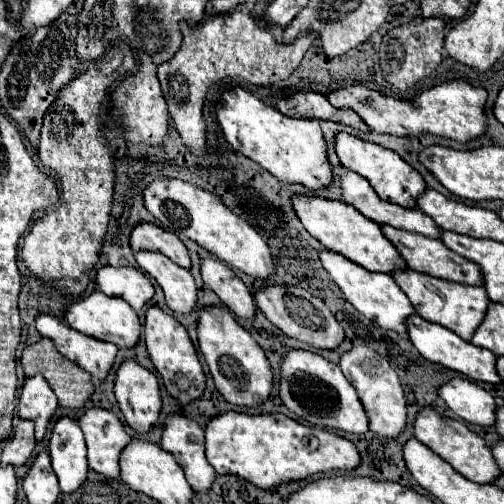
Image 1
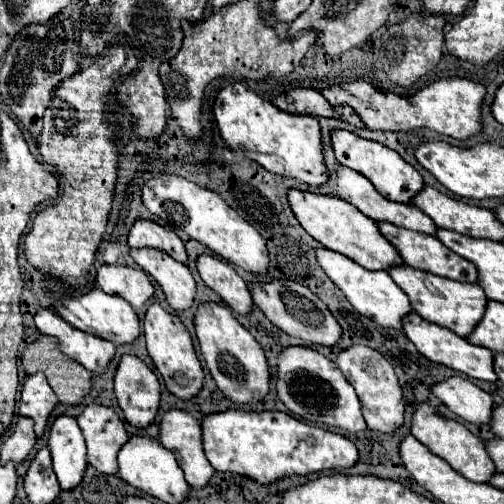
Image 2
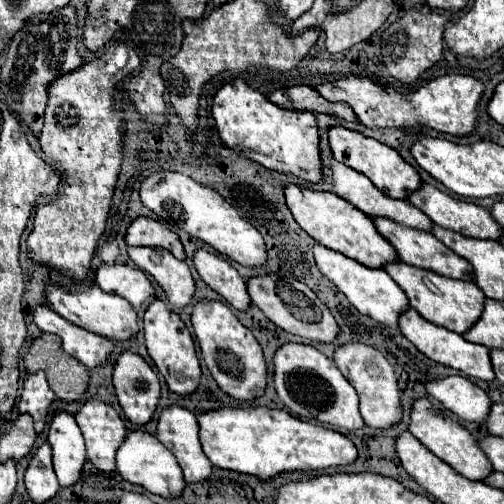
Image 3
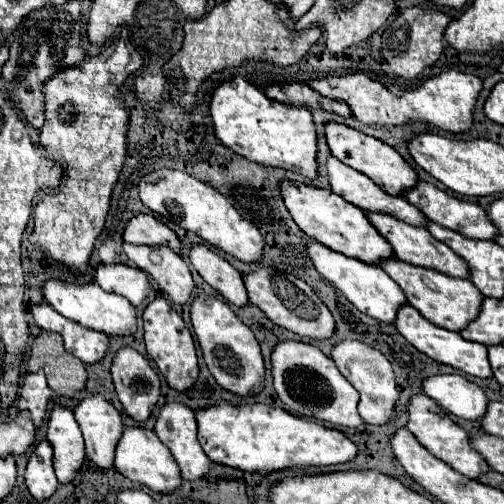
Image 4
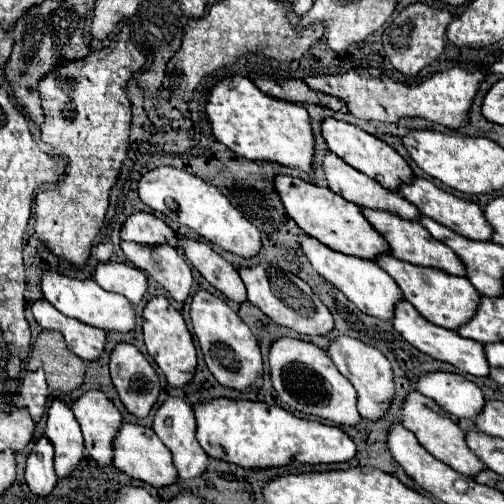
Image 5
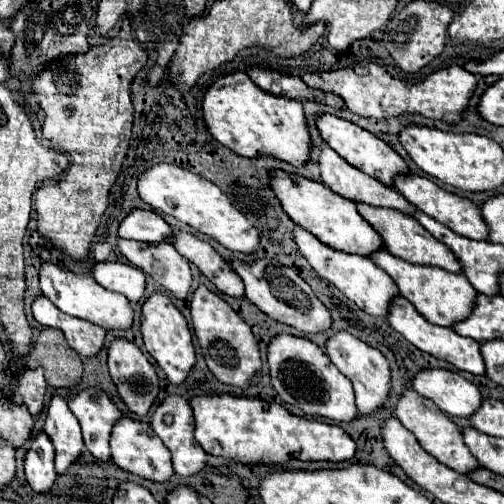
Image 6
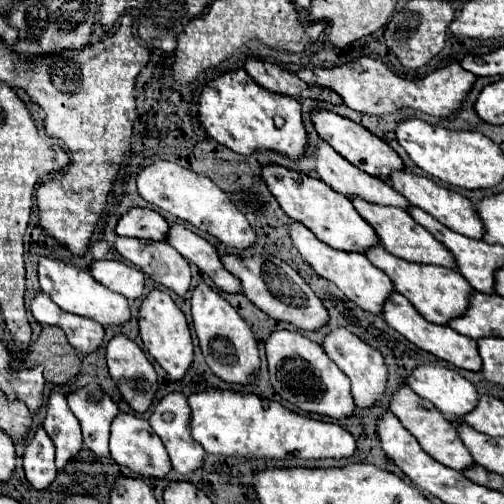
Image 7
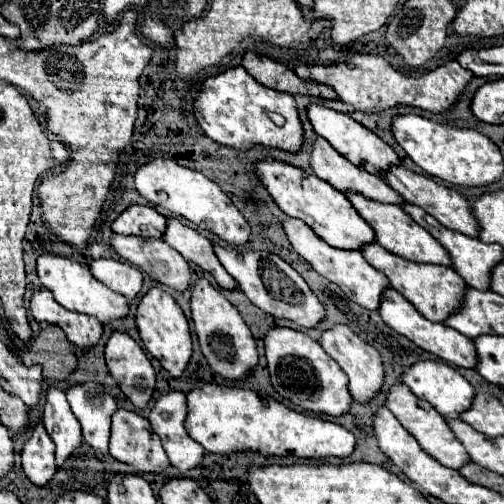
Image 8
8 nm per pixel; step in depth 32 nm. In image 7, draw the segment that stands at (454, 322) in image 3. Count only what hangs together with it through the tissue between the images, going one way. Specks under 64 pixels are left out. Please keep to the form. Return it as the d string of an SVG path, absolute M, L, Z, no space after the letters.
M374 246L368 248L368 252L364 252L364 256L380 270L384 270L386 276L390 276L394 290L400 292L402 296L406 296L412 306L428 320L434 324L446 324L450 318L464 314L466 304L468 304L468 296L472 292L472 286L462 278L456 276L456 270L444 268L444 266L426 266L426 264L416 264L416 262L408 262L402 258L396 258L394 254L386 252L382 246Z

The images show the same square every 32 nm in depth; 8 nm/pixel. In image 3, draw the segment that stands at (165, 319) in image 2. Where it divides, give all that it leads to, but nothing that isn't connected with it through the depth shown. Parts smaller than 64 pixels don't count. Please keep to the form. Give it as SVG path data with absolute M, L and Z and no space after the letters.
M156 298L144 312L144 338L146 348L160 374L164 376L168 388L176 394L190 394L200 382L200 364L196 358L196 348L190 330L184 326L180 316L172 312L160 298Z

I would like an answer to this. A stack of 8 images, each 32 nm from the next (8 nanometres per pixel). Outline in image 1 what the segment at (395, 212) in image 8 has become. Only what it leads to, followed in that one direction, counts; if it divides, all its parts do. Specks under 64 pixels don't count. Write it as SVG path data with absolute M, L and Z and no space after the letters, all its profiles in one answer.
M388 224L382 226L384 236L396 246L396 250L402 254L402 258L406 260L408 268L436 276L436 278L448 278L452 282L462 282L462 284L472 284L472 286L480 286L480 268L476 268L476 264L472 264L470 260L464 260L462 256L456 256L456 252L448 252L448 248L444 248L444 244L440 240L428 238L428 236L418 236L416 232L408 232L408 230L400 230L400 228L392 228Z

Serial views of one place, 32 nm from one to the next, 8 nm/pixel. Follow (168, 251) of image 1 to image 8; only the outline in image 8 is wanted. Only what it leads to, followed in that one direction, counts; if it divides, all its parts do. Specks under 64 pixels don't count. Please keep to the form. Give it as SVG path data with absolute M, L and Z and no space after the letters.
M132 204L112 222L112 230L116 234L160 238L164 232L164 224L166 224L166 218L158 214L154 208Z

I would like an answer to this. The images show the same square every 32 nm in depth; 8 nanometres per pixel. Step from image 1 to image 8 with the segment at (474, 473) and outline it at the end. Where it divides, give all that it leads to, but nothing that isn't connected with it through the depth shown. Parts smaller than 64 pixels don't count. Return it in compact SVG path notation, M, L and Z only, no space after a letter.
M396 382L396 384L390 388L390 392L388 392L388 396L386 396L386 408L388 408L388 410L398 418L398 422L416 438L416 442L422 446L422 450L428 452L428 454L430 454L434 460L438 460L440 464L458 470L460 464L466 464L466 462L470 460L468 454L466 454L466 450L464 450L464 446L456 440L456 436L454 436L452 430L448 428L444 416L440 416L428 402L416 398L406 384Z

